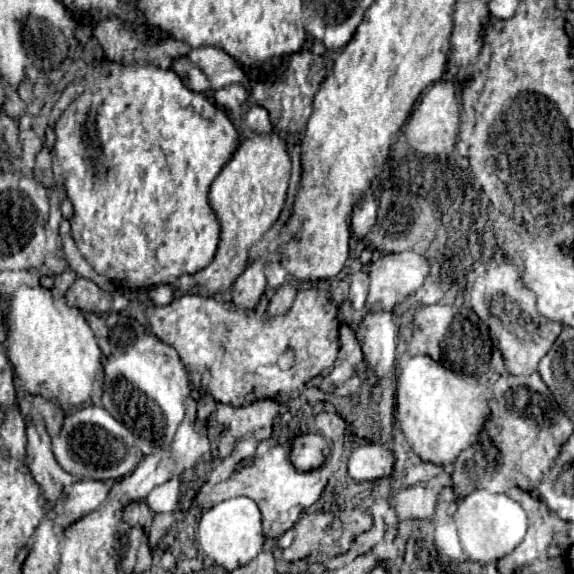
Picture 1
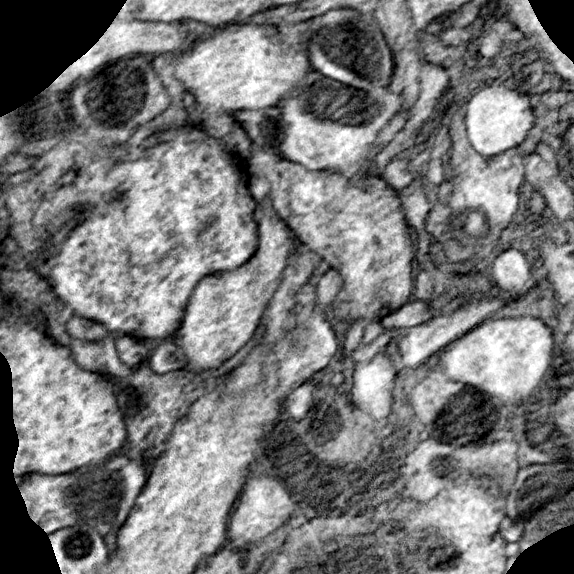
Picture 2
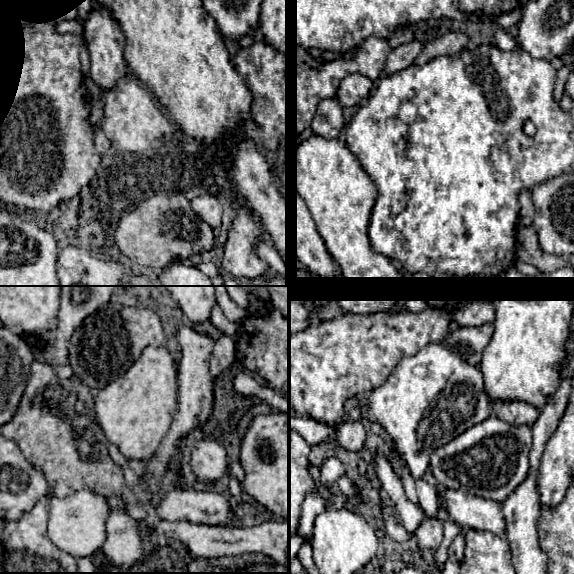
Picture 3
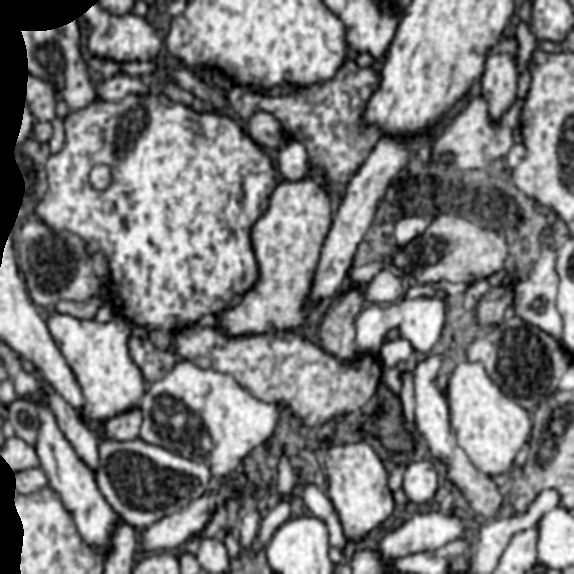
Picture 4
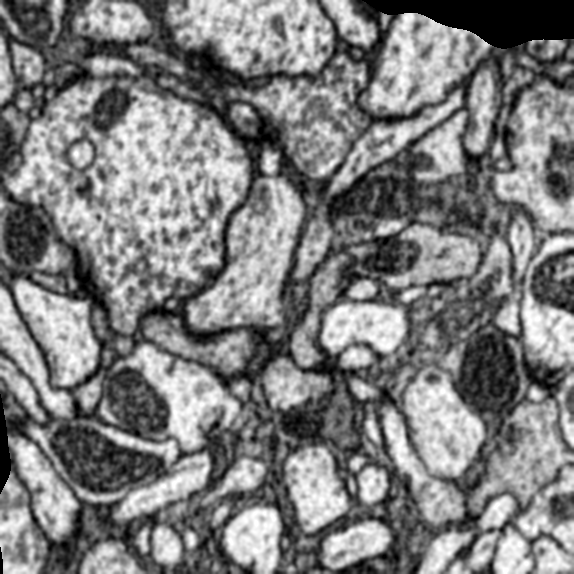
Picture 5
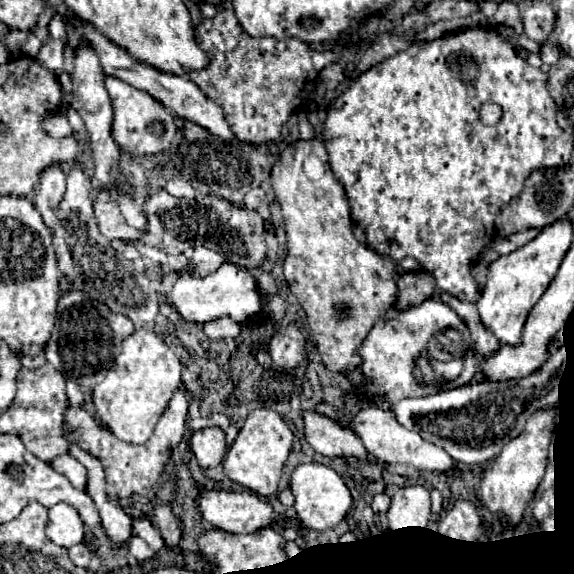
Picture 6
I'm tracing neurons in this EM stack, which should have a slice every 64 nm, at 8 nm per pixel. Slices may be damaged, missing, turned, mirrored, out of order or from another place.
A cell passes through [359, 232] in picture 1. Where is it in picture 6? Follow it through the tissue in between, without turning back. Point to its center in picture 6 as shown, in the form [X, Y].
[180, 188]

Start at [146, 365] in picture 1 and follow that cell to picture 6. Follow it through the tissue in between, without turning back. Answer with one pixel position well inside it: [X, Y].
[396, 358]

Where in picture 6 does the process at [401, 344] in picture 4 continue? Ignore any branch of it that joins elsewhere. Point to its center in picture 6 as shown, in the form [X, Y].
[220, 328]

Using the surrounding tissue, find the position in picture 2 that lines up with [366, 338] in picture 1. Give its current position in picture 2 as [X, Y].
[406, 337]

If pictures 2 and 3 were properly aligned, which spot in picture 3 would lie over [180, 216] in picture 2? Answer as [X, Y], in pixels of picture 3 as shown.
[440, 201]

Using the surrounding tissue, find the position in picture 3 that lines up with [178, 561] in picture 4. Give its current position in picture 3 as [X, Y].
[461, 542]

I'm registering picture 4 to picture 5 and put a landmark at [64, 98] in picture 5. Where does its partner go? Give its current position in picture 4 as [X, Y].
[79, 123]

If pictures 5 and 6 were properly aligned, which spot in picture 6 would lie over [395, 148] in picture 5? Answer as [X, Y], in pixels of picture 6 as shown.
[177, 111]

